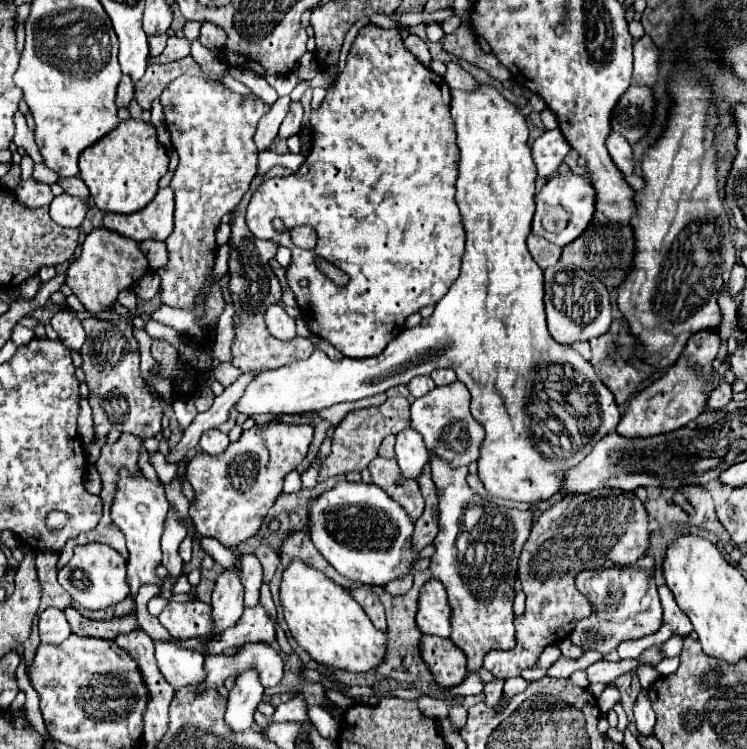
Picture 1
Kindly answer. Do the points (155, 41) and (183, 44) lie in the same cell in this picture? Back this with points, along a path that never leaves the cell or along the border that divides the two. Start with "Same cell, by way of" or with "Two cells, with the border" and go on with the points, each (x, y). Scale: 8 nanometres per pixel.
Two cells, with the border (154, 61), (157, 57), (160, 57), (160, 54), (162, 54), (162, 52), (164, 51), (164, 48), (167, 44), (167, 39), (169, 38), (168, 34)

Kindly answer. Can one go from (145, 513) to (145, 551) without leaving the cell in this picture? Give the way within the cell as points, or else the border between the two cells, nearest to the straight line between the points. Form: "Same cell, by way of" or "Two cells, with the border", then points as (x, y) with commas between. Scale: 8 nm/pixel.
Same cell, by way of (148, 540)

